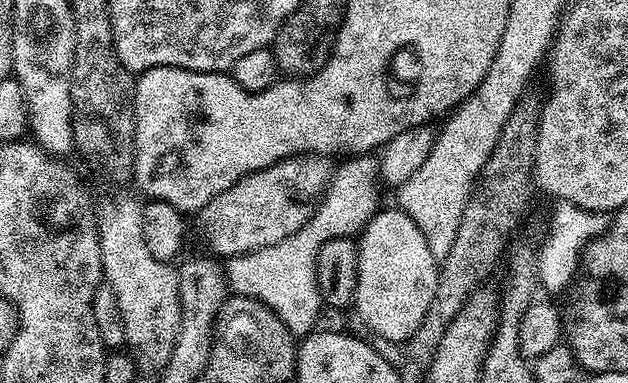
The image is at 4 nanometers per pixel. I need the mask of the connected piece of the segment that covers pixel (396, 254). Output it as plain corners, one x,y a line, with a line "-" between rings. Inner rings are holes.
393,209
393,211
377,210
372,216
372,220
365,225
362,234
358,239
360,248
360,256
358,257
358,289
356,290
356,301
354,311
360,314
360,319
373,331
376,335
381,335
388,343
403,344
414,333
414,329
418,329
418,325
422,325
422,317
426,317
426,309
430,306
430,301
434,297
434,289
436,288
436,273
438,270
438,260
430,253
430,245
426,245
426,237
422,237
422,229
418,229
418,225
414,225
414,221
404,211

